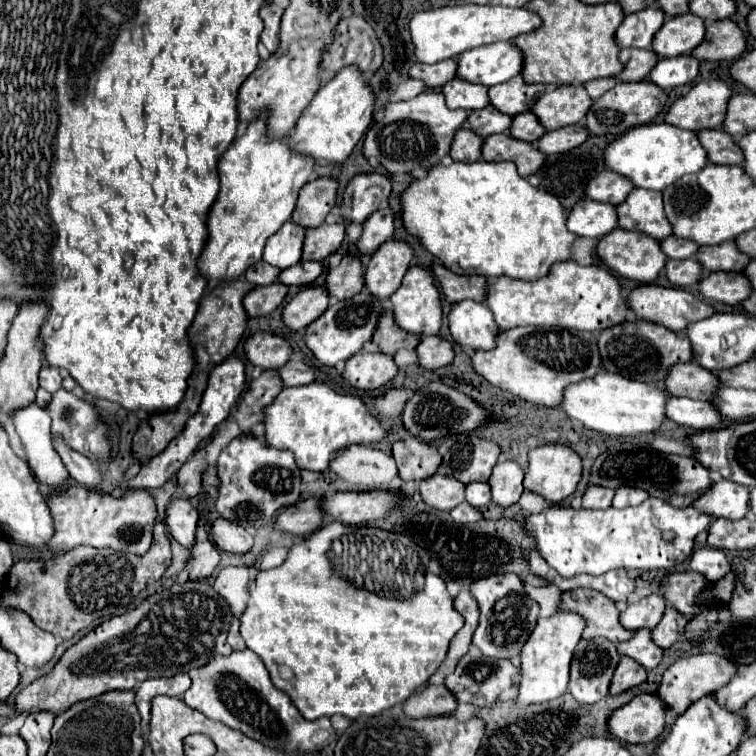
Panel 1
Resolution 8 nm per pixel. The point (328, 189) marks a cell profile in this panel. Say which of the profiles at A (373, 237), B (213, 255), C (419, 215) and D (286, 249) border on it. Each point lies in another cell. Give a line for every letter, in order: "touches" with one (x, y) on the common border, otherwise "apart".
A: apart
B: touches (297, 198)
C: apart
D: touches (298, 224)

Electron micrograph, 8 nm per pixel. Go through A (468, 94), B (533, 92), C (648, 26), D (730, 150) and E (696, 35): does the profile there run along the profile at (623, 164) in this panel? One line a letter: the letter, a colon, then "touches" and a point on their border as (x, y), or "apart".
A: apart
B: apart
C: apart
D: touches (703, 147)
E: apart

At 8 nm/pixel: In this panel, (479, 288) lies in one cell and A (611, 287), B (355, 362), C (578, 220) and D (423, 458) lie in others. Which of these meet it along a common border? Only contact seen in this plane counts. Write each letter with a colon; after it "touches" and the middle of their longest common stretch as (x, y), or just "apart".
A: touches (486, 289)
B: apart
C: apart
D: apart

